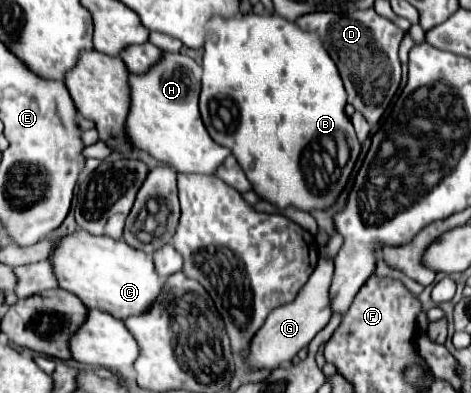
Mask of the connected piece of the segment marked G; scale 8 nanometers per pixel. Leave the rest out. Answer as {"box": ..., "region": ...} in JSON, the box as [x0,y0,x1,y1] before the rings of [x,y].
{"box":[247,258,334,368],"region":[[[321,258],[317,262],[309,282],[303,286],[301,294],[297,294],[297,298],[291,304],[279,306],[277,310],[273,310],[273,314],[269,314],[261,334],[257,334],[257,338],[253,340],[253,350],[247,358],[249,366],[277,368],[281,364],[289,364],[297,356],[297,352],[303,346],[307,346],[319,330],[323,330],[327,326],[327,322],[331,320],[331,314],[333,314],[331,312],[331,296],[329,296],[333,273],[334,262]]]}

